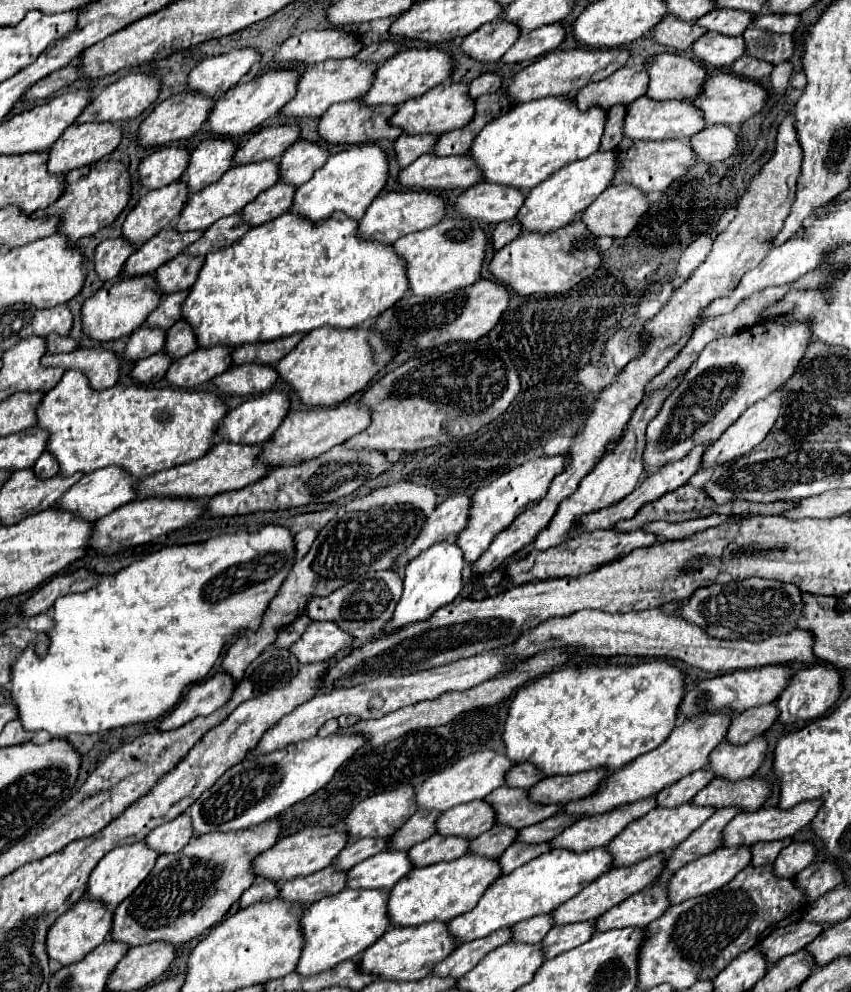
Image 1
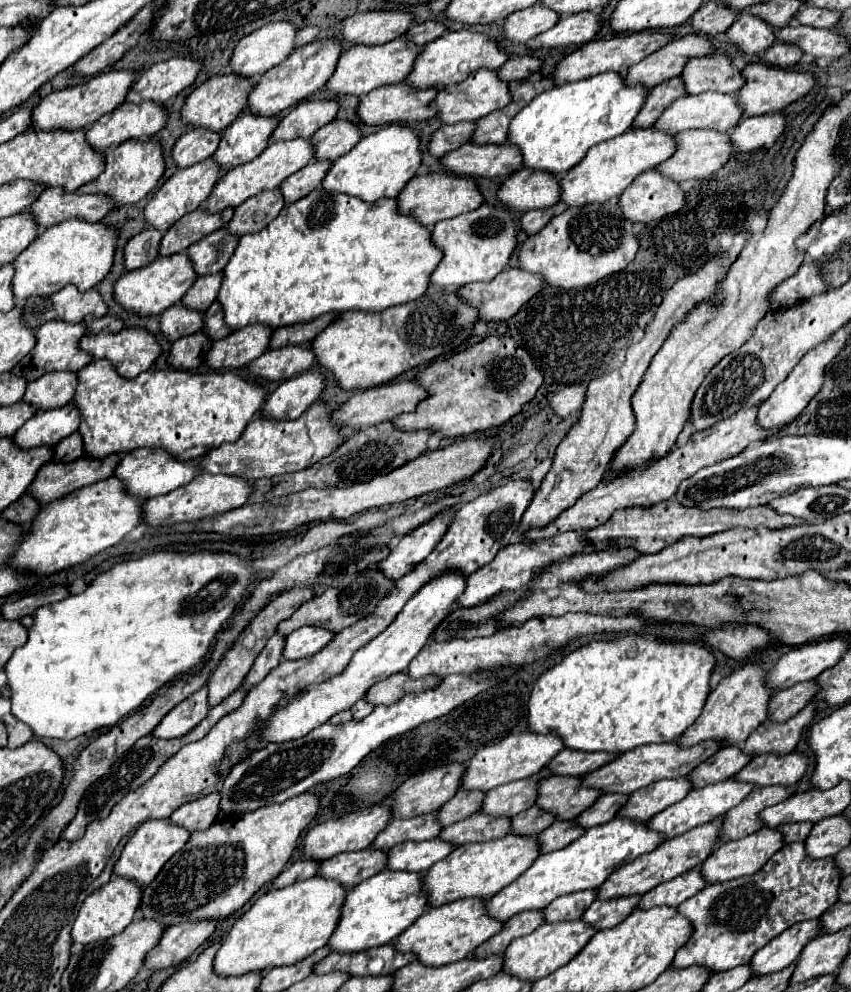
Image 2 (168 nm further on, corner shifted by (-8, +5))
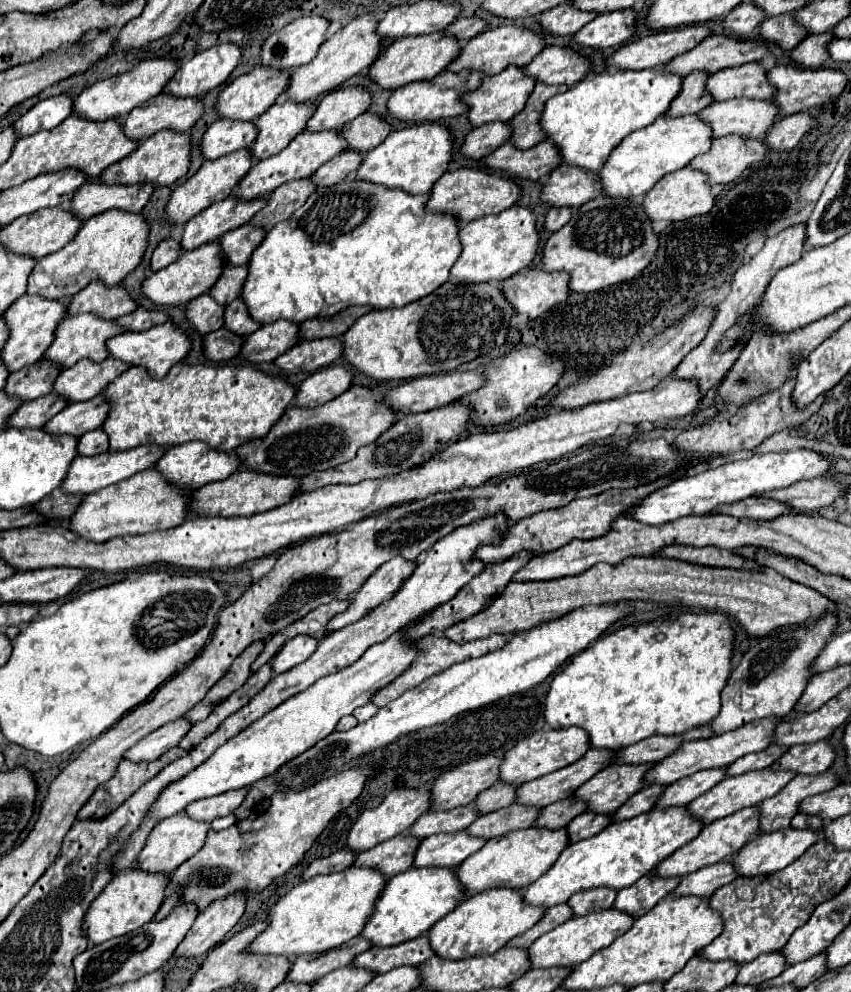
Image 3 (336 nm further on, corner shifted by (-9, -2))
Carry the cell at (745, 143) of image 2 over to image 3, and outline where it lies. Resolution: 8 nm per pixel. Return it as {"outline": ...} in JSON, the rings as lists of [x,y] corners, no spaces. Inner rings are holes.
{"outline":[[[795,113],[785,119],[779,119],[779,123],[775,123],[775,127],[767,133],[763,141],[773,151],[787,151],[787,149],[793,149],[803,139],[803,135],[813,131],[817,125],[819,121],[815,115]]]}

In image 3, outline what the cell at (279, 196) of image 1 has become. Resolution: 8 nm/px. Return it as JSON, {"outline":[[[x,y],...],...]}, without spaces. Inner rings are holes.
{"outline":[[[347,149],[347,151],[339,153],[337,157],[333,157],[331,161],[327,161],[325,165],[321,165],[319,171],[315,175],[311,175],[311,179],[315,181],[317,187],[335,185],[335,183],[343,181],[351,171],[359,169],[361,161],[363,161],[363,155],[359,151]]]}

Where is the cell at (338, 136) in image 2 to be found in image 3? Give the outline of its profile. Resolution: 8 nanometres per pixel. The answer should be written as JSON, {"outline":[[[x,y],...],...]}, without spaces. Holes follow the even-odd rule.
{"outline":[[[363,113],[355,117],[353,121],[345,123],[341,129],[341,135],[349,141],[351,149],[357,149],[361,153],[367,153],[375,149],[383,139],[393,131],[391,123],[381,119],[375,113]]]}

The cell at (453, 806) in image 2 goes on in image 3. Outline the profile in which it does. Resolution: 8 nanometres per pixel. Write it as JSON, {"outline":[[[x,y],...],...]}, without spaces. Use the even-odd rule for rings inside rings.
{"outline":[[[499,781],[493,787],[489,787],[487,791],[483,791],[483,795],[477,797],[475,805],[483,813],[491,813],[491,811],[497,811],[501,807],[509,807],[515,801],[517,801],[517,789],[511,783]]]}

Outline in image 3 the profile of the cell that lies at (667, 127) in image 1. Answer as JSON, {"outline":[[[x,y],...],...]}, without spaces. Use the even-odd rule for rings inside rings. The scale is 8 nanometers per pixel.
{"outline":[[[741,97],[715,101],[707,111],[701,111],[699,117],[713,125],[715,137],[737,133],[745,139],[763,139],[779,117],[779,107],[773,99],[755,101]]]}

